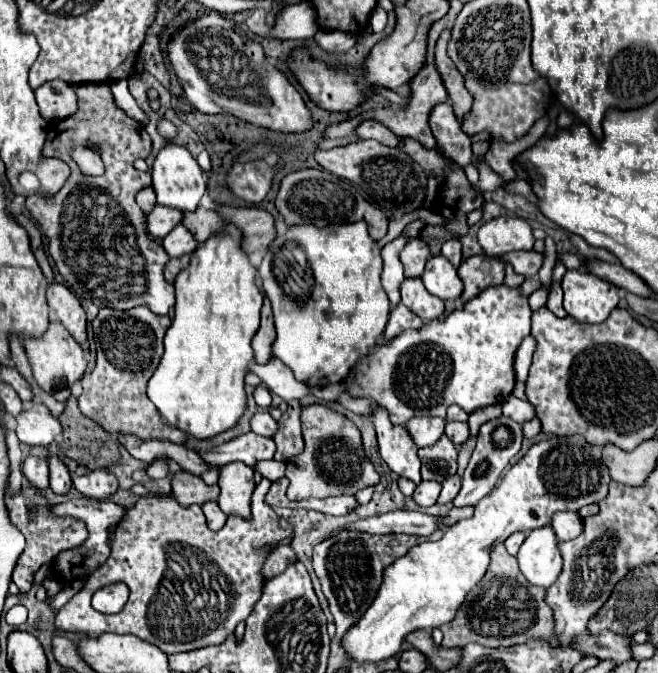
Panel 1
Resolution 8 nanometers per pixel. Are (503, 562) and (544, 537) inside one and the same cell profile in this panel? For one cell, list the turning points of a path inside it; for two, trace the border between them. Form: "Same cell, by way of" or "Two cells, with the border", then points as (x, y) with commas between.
Two cells, with the border (517, 557), (519, 568), (521, 569), (523, 576), (525, 576), (525, 578), (531, 584), (547, 589)

